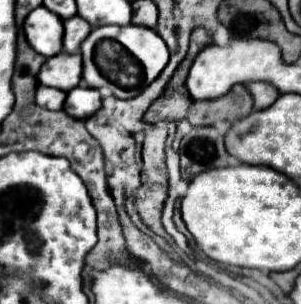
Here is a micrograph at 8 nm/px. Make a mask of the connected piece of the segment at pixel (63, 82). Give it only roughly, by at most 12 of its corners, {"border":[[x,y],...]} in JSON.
{"border":[[58,53],[42,65],[38,81],[70,91],[82,77],[80,53]]}

